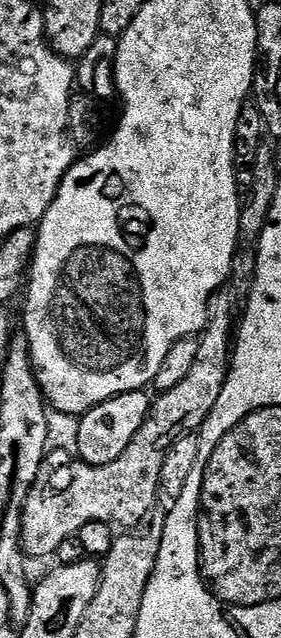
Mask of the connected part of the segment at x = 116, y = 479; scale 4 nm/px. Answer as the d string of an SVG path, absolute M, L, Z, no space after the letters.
M226 293L210 296L211 312L206 321L204 335L205 338L210 338L214 344L209 347L205 341L199 342L196 365L192 365L192 373L188 373L188 377L184 377L184 381L177 383L170 391L161 392L157 396L159 399L153 400L144 425L140 425L140 433L136 433L136 437L132 437L132 445L128 445L128 449L119 459L104 467L90 467L81 461L66 463L63 467L56 468L51 475L43 474L32 485L22 515L22 549L31 560L56 554L69 539L73 540L89 522L104 522L109 525L119 523L122 529L134 529L145 520L151 511L155 510L157 503L154 502L158 499L158 482L162 479L162 470L167 470L168 456L175 450L179 441L193 436L205 425L216 401L220 401L220 393L224 389L226 377L232 366L230 342L236 331L236 315L234 319L233 307L234 303L226 296Z

